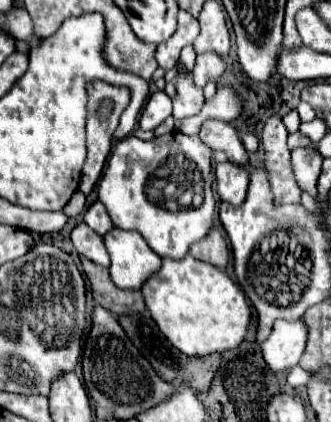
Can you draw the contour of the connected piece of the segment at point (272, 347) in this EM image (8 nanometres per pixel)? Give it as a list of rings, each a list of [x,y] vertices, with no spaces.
[[[275,321],[269,339],[261,343],[263,359],[275,373],[295,367],[303,355],[303,349],[305,349],[303,321]]]

